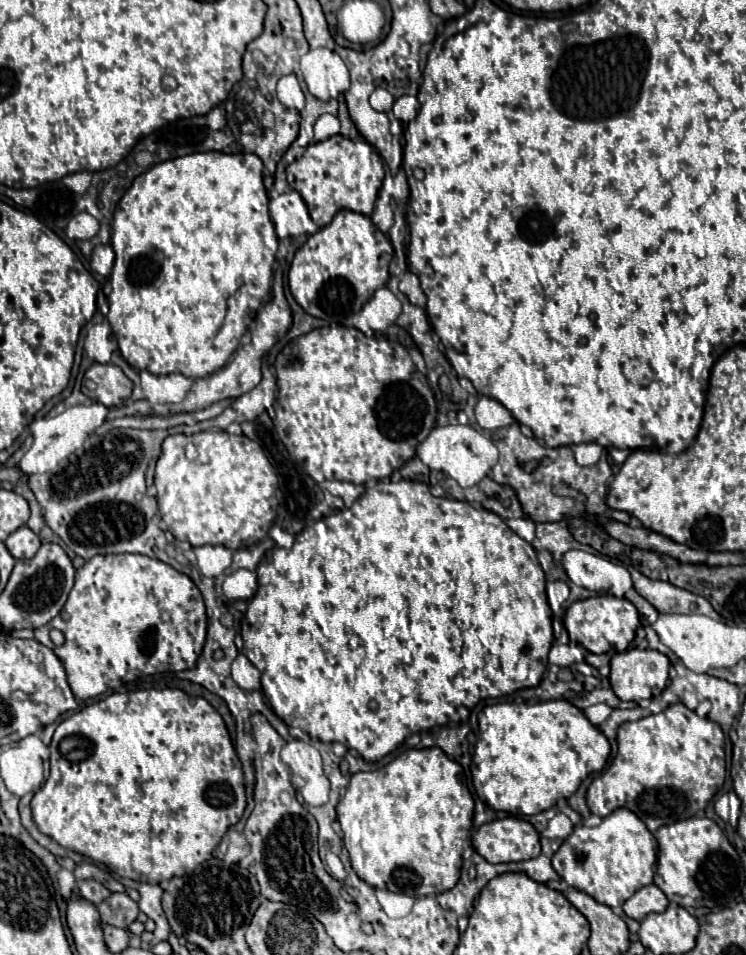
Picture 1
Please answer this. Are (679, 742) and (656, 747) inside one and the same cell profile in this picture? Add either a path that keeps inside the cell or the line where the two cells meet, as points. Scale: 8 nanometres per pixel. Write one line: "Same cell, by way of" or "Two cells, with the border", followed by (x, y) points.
Same cell, by way of (665, 738)

